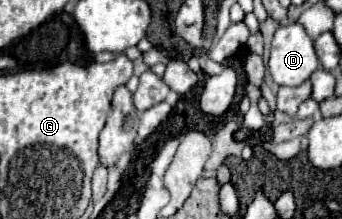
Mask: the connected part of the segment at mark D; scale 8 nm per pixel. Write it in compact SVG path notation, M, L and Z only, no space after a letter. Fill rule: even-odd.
M300 23L282 25L276 31L268 69L278 85L292 87L302 85L316 69L320 69L314 41L308 37Z

